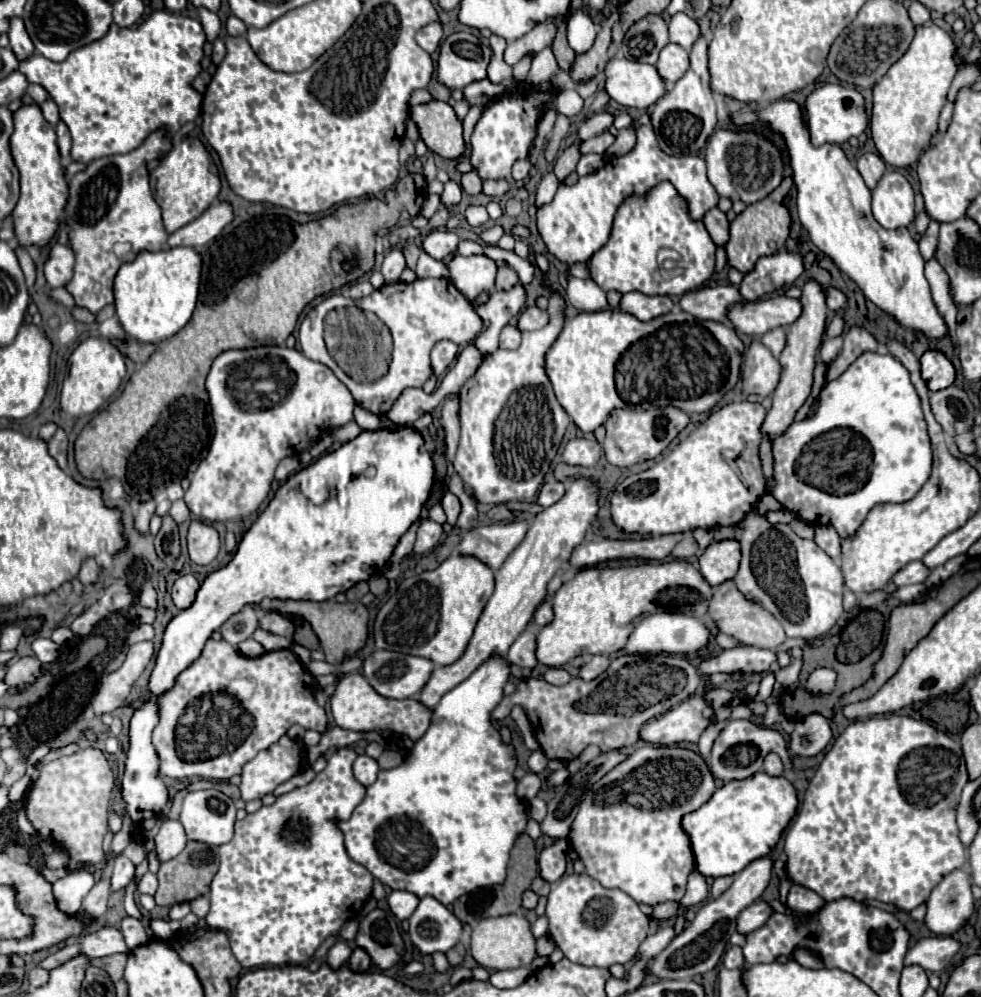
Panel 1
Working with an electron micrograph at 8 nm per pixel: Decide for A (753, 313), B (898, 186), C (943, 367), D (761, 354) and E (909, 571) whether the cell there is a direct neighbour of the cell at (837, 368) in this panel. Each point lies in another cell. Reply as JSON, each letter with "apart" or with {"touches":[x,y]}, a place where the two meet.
{"A":"apart","B":"apart","C":"apart","D":"apart","E":"apart"}

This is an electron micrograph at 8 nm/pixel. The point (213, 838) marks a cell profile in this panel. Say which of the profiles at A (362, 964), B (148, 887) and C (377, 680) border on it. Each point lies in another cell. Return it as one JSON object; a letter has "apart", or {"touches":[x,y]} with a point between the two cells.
{"A":"apart","B":"apart","C":"apart"}

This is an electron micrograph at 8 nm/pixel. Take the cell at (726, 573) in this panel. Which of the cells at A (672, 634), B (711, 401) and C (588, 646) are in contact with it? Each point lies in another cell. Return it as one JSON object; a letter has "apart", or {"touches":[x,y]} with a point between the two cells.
{"A":"apart","B":"apart","C":{"touches":[703,577]}}

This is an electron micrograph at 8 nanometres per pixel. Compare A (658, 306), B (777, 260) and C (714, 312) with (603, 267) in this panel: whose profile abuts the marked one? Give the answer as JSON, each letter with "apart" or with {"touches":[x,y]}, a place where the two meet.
{"A":{"touches":[646,294]},"B":"apart","C":{"touches":[692,290]}}

